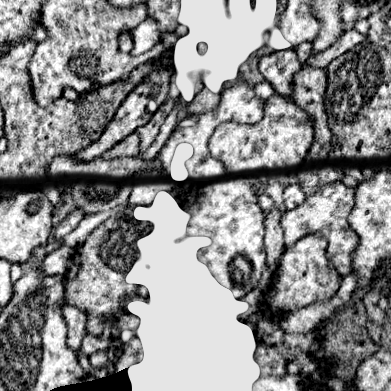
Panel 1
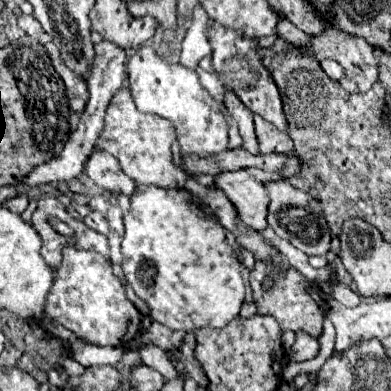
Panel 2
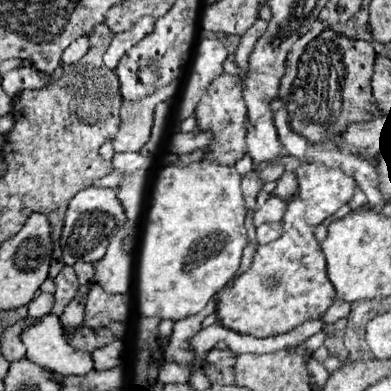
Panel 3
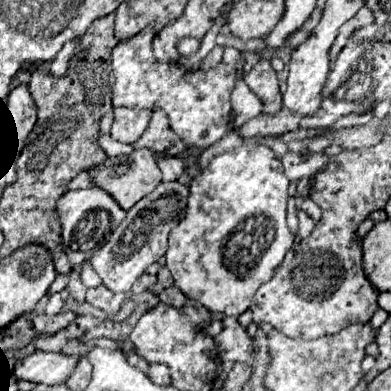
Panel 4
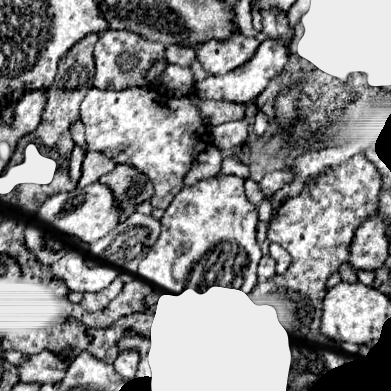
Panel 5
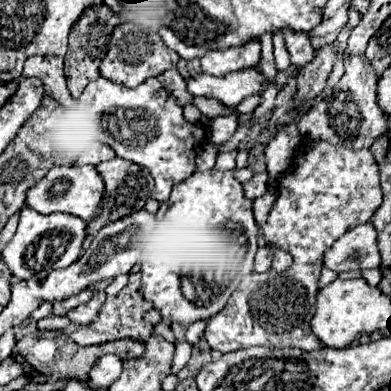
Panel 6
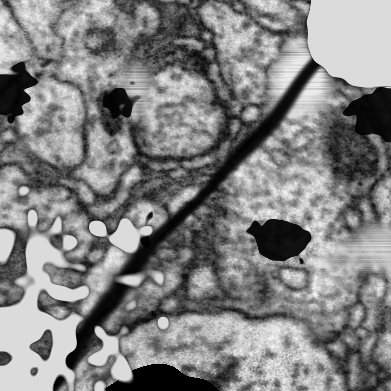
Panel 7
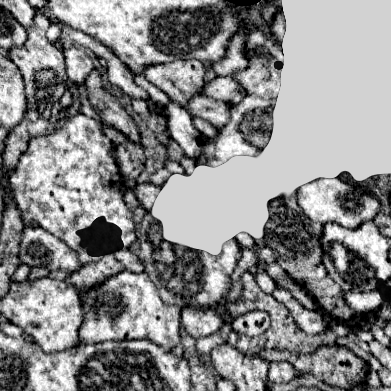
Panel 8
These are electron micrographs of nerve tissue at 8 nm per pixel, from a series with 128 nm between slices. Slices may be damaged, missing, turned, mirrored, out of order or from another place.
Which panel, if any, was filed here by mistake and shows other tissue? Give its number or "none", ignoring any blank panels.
7

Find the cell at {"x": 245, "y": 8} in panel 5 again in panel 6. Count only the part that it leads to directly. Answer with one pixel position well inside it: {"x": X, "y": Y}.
{"x": 282, "y": 57}

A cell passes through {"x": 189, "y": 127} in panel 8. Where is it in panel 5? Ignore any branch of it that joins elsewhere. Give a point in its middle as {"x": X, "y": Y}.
{"x": 244, "y": 86}

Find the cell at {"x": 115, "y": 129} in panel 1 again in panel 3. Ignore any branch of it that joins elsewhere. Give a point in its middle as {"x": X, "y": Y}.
{"x": 154, "y": 64}

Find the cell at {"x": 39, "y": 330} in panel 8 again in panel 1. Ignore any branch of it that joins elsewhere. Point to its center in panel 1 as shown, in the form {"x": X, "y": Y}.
{"x": 390, "y": 211}

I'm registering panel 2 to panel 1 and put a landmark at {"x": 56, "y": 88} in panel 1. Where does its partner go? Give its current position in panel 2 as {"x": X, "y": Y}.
{"x": 335, "y": 74}

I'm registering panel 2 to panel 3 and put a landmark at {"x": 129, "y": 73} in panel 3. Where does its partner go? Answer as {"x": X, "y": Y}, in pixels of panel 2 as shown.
{"x": 269, "y": 78}

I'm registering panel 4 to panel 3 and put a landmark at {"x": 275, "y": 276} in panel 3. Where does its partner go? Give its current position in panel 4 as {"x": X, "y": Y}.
{"x": 321, "y": 267}

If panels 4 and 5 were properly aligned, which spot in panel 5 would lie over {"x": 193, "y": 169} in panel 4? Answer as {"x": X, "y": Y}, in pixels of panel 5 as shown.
{"x": 169, "y": 197}

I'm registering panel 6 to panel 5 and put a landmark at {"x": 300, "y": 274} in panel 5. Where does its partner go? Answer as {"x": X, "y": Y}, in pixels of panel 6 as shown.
{"x": 302, "y": 261}

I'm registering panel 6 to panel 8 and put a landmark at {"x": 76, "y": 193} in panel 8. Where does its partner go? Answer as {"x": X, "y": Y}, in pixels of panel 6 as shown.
{"x": 313, "y": 198}

